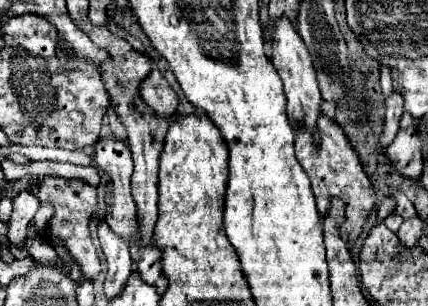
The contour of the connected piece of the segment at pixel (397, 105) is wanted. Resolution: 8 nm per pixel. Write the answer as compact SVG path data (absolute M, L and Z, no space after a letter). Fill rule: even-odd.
M394 91L388 99L386 99L386 115L384 115L384 131L378 139L378 149L386 149L392 139L396 137L398 129L400 129L400 117L402 117L404 109L402 109L402 97Z

